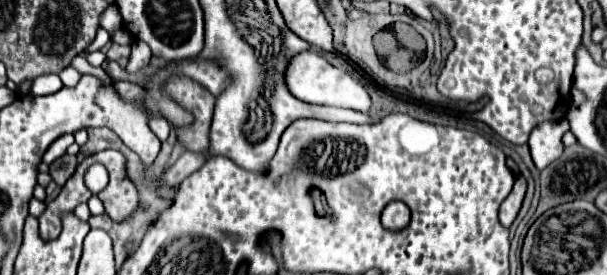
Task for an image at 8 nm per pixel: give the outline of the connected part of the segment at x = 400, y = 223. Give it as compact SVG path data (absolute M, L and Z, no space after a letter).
M392 201L382 211L382 225L388 231L400 231L410 221L410 209L402 201Z

